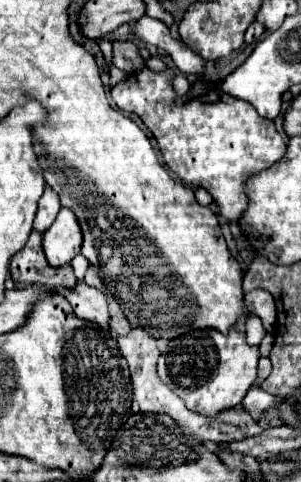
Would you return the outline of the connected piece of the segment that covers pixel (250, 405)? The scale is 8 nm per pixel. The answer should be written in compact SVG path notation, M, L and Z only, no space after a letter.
M256 385L247 392L242 404L254 422L259 422L261 414L265 410L274 407L275 399L269 393L260 390Z

